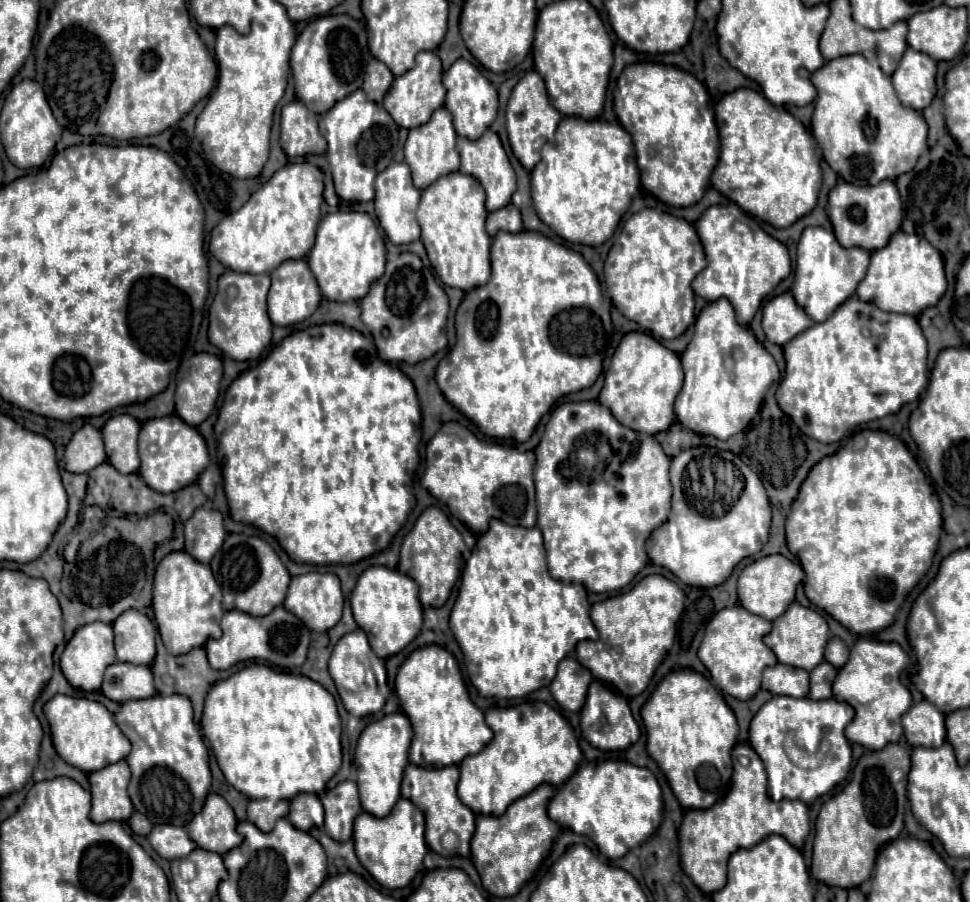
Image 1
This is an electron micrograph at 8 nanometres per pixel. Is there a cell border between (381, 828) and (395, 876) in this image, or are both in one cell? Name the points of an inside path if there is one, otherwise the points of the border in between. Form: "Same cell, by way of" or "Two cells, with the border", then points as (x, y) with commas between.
Same cell, by way of (389, 834)

